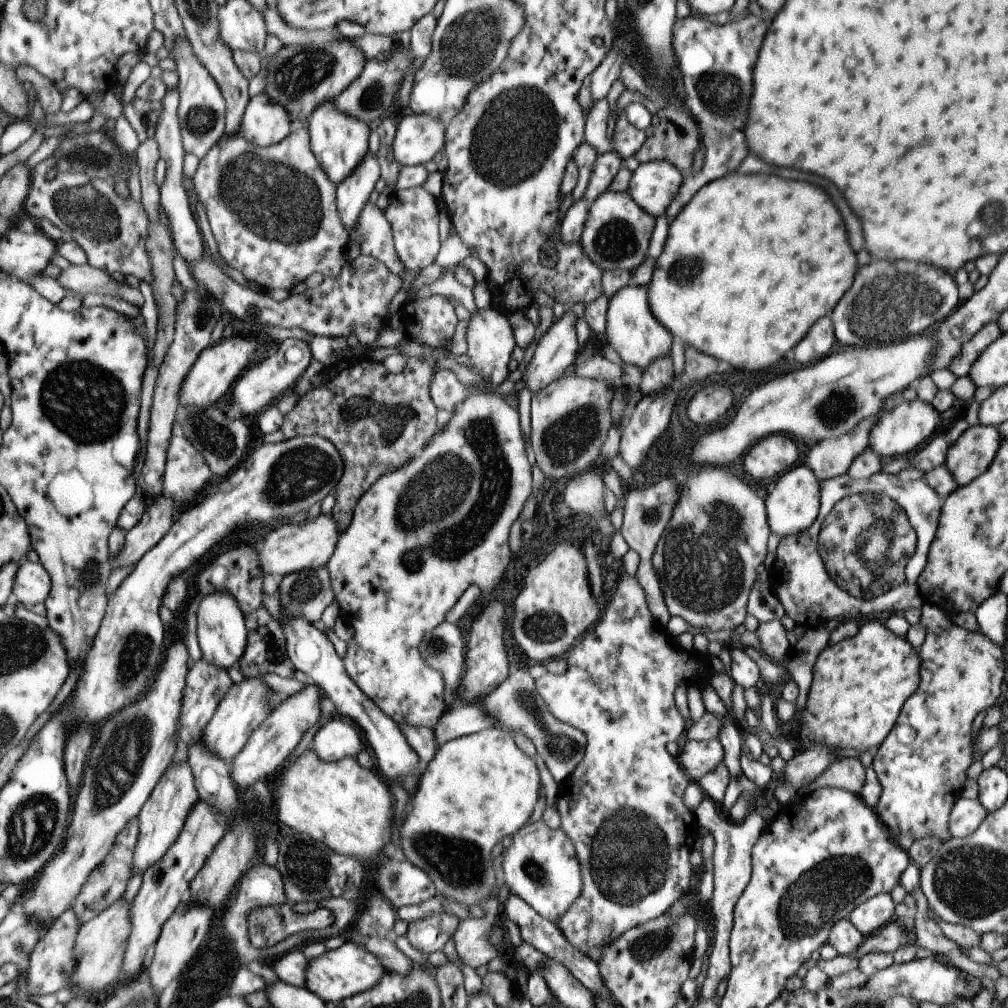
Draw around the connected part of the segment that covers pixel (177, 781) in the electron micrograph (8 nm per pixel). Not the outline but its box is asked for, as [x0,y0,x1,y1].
[131,762,198,874]

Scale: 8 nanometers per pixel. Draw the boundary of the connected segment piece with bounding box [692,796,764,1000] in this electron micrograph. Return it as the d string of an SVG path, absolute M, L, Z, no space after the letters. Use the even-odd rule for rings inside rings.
M702 796L697 807L692 810L696 816L698 826L705 828L714 840L714 850L712 853L713 871L713 894L711 894L711 914L713 914L713 939L709 942L709 956L707 957L707 972L700 979L700 990L698 996L703 1000L709 1000L714 996L715 988L721 980L725 980L729 974L730 964L728 955L728 937L732 926L732 913L741 896L741 892L747 886L751 869L751 848L757 842L764 828L764 819L760 810L751 810L741 821L741 824L721 820L715 812L713 802Z

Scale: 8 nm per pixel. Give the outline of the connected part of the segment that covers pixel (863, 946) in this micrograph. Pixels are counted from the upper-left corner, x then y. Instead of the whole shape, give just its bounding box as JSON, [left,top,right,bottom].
[853,918,914,959]

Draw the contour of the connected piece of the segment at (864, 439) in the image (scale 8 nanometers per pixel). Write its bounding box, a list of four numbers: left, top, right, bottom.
[804,391,901,482]

